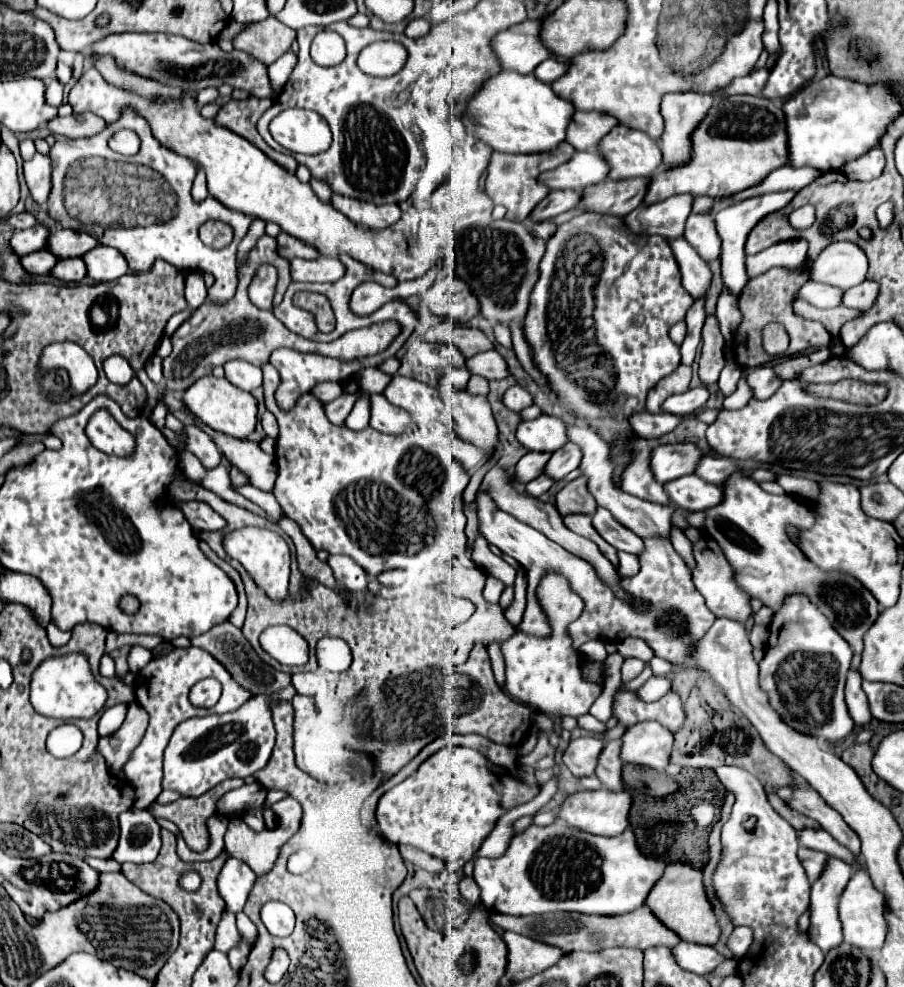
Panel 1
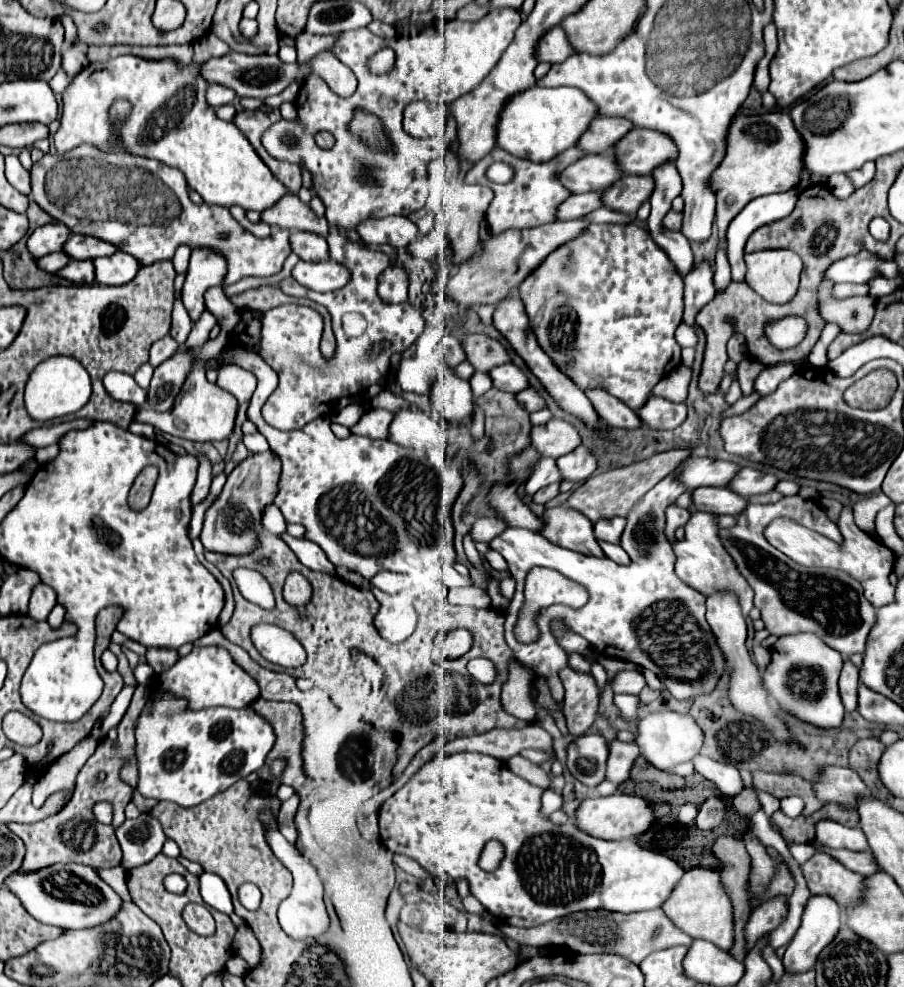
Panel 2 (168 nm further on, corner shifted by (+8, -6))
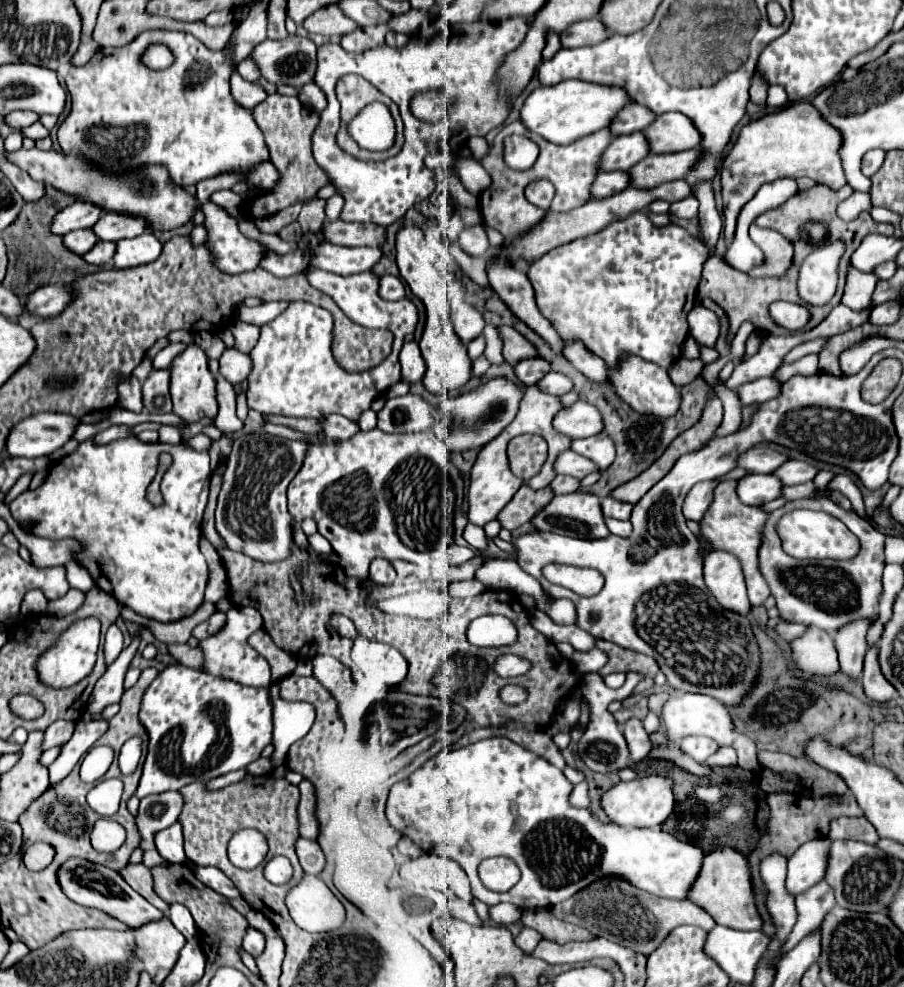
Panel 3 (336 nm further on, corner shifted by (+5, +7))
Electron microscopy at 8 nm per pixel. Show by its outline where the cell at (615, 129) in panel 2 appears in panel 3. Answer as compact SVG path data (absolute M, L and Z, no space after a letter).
M628 104L618 112L618 118L610 124L614 134L630 134L636 130L644 130L654 122L656 114L642 104Z

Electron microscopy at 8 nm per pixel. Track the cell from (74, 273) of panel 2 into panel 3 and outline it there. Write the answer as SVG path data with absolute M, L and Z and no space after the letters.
M98 242L88 254L84 254L82 258L86 258L86 262L96 264L96 266L108 266L112 262L116 250L116 242Z

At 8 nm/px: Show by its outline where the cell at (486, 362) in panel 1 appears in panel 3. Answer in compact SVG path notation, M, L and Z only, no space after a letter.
M526 358L526 360L518 362L514 366L514 370L516 370L516 376L522 384L532 386L538 380L542 380L544 374L550 372L550 362L546 362L544 358Z

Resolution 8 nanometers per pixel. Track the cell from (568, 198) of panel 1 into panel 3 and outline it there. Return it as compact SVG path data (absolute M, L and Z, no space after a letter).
M602 172L592 184L594 198L606 198L612 194L618 194L630 186L630 174L628 172Z

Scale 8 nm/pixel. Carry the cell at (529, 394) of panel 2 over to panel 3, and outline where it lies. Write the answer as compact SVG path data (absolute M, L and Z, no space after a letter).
M548 372L540 382L538 382L538 388L548 392L548 394L554 394L554 396L562 396L566 392L570 392L574 388L572 380L560 372Z

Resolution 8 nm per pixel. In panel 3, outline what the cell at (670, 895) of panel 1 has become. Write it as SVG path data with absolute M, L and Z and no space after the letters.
M720 848L720 850L710 852L704 858L702 872L696 878L688 898L696 902L698 906L702 906L704 910L708 910L712 918L722 926L728 926L734 930L760 930L762 928L762 916L758 914L758 908L756 908L746 856L734 848Z

